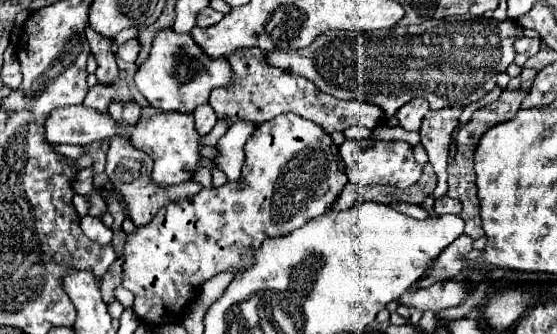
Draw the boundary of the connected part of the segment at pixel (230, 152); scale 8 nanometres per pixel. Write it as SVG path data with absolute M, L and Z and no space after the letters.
M238 121L228 127L228 131L220 137L216 143L218 155L212 159L212 163L226 173L228 181L238 181L240 179L240 169L244 163L244 143L254 131L254 123L248 121Z

